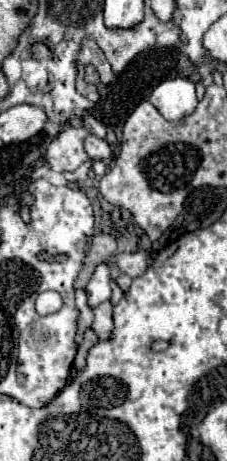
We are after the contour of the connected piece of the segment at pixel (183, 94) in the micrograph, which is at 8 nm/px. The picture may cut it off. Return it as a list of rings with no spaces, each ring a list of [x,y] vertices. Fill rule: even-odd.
[[[175,78],[161,82],[149,96],[149,102],[167,120],[179,120],[193,114],[197,106],[195,84],[189,78]]]

